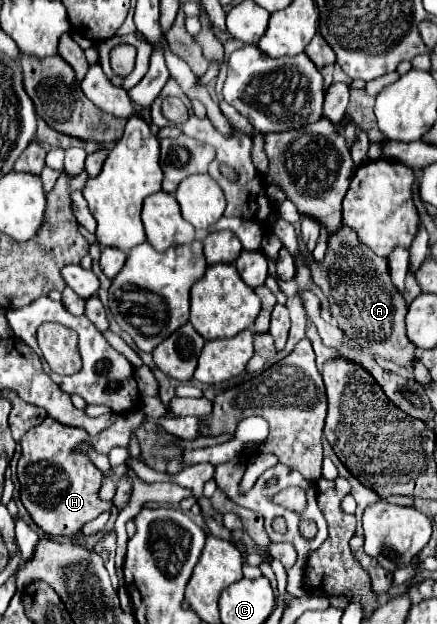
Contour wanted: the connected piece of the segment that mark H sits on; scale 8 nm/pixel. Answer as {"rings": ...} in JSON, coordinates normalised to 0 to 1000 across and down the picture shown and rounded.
{"rings":[[[323,655],[304,662],[277,662],[268,675],[231,691],[227,697],[208,700],[195,688],[181,684],[153,684],[140,681],[135,675],[121,675],[108,668],[94,681],[57,694],[48,704],[53,726],[43,732],[43,774],[48,774],[48,803],[57,816],[66,819],[71,832],[108,854],[108,857],[144,857],[144,861],[167,861],[185,851],[185,845],[227,829],[231,822],[249,819],[259,806],[231,803],[222,793],[222,784],[231,780],[236,758],[204,739],[199,729],[172,726],[172,720],[185,710],[204,710],[222,726],[245,729],[254,716],[291,716],[300,694],[332,675],[332,662]]]}

